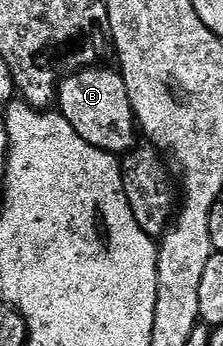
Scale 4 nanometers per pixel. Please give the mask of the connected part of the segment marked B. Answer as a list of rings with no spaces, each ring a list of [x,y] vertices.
[[[76,69],[68,73],[57,87],[57,110],[69,124],[73,124],[73,132],[85,140],[85,144],[93,144],[93,148],[104,150],[106,154],[126,155],[136,149],[137,123],[135,113],[129,104],[129,92],[125,88],[125,80],[118,69],[115,70],[82,70]]]

